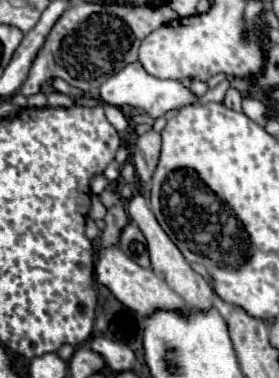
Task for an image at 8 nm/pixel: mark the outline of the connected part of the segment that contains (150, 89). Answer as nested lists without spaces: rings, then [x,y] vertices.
[[[133,62],[129,66],[125,66],[119,74],[111,76],[107,82],[103,82],[103,86],[99,88],[101,98],[111,104],[111,106],[135,106],[145,110],[153,120],[165,116],[169,110],[179,110],[183,106],[189,106],[193,102],[197,102],[197,94],[193,94],[187,86],[183,86],[179,80],[159,80],[149,76],[143,66],[139,62]]]

